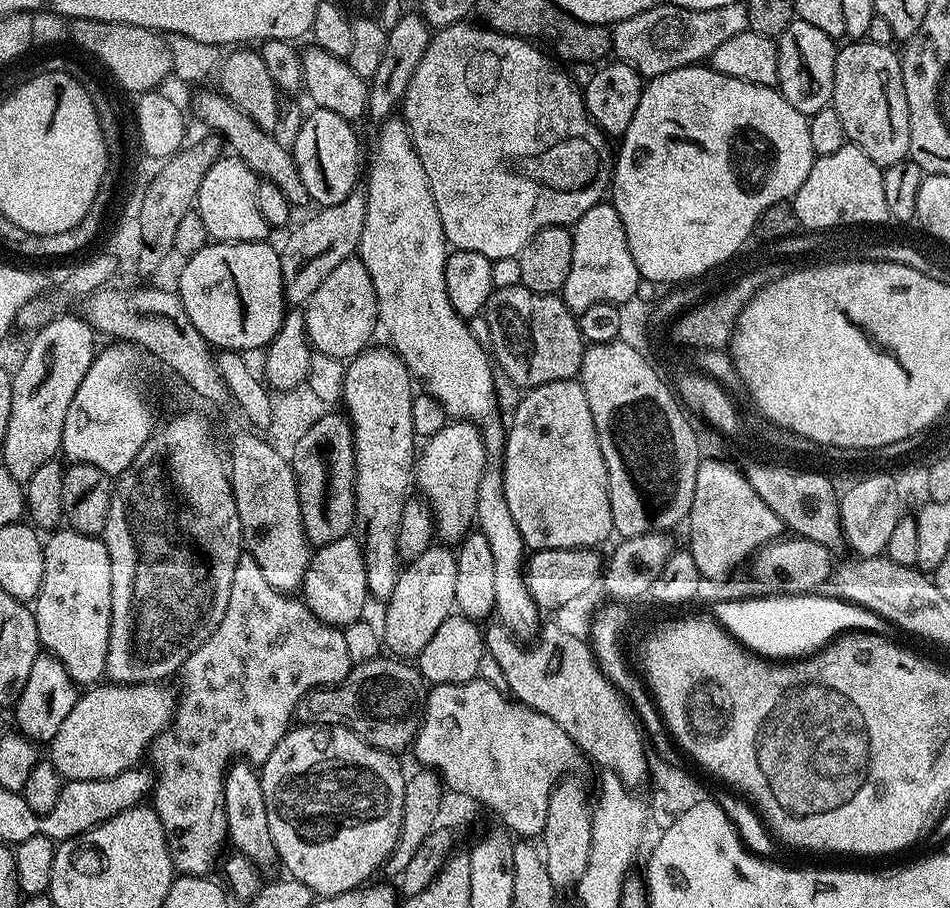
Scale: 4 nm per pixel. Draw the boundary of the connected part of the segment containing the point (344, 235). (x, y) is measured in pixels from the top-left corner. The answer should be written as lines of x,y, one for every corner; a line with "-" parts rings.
354,190
342,202
316,210
309,220
304,220
284,240
284,248
279,249
282,266
282,286
284,299
289,305
304,306
308,299
326,282
326,274
338,266
338,262
353,259
360,246
362,226
366,220
367,195

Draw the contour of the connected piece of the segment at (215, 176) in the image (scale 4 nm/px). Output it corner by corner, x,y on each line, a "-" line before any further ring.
221,155
213,160
206,170
206,178
202,178
202,186
198,186
194,210
202,218
202,226
206,226
209,237
216,242
227,242
236,245
238,242
269,239
270,225
258,211
258,186
260,177
236,156

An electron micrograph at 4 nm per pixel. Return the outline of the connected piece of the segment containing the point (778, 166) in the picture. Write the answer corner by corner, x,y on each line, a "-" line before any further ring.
692,64
689,68
670,70
661,76
651,77
645,83
642,98
638,98
638,110
634,110
634,118
630,118
630,126
626,126
619,144
620,153
615,153
610,177
610,202
618,210
618,218
622,218
626,242
630,246
634,266
638,266
641,280
649,280
657,286
680,286
685,282
697,281
711,273
714,266
729,263
735,257
732,255
747,242
748,235
751,237
755,233
756,223
762,213
770,206
791,201
802,182
806,182
806,174
810,174
810,166
814,159
810,144
809,117
794,110
794,106
786,102
779,90
730,78
726,74
718,74
710,66
700,64

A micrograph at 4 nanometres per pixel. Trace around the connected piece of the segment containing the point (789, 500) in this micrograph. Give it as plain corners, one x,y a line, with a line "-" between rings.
764,462
768,464
752,464
746,468
750,486
754,486
754,494
778,514
781,525
789,528
789,533
807,540
818,542
829,550
843,541
844,530
840,522
841,497
831,479
823,472
810,472
800,466
785,466
780,462

